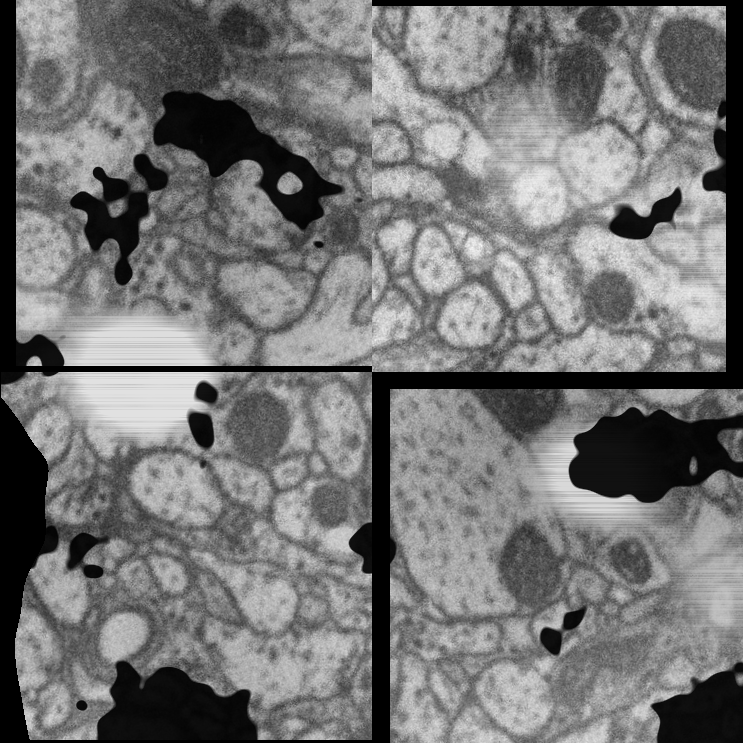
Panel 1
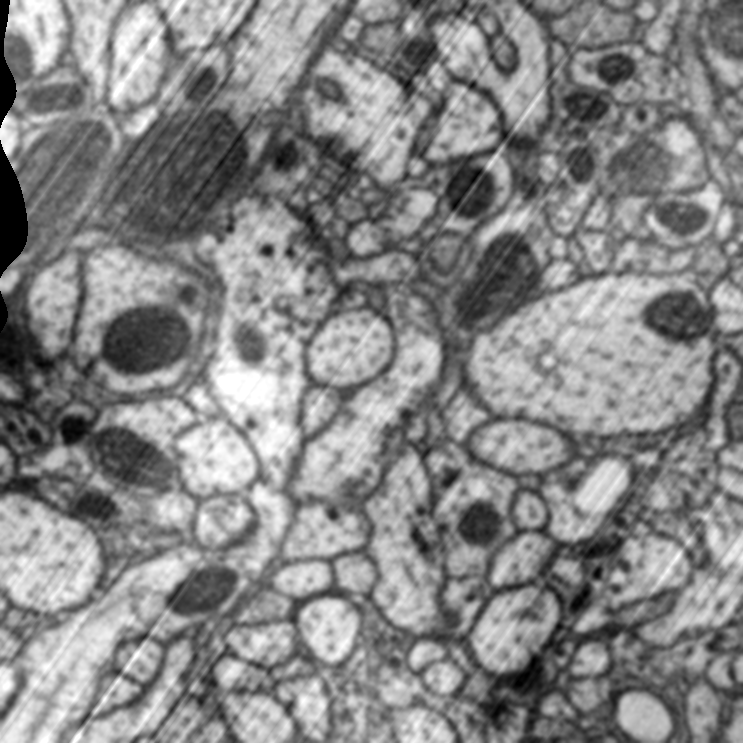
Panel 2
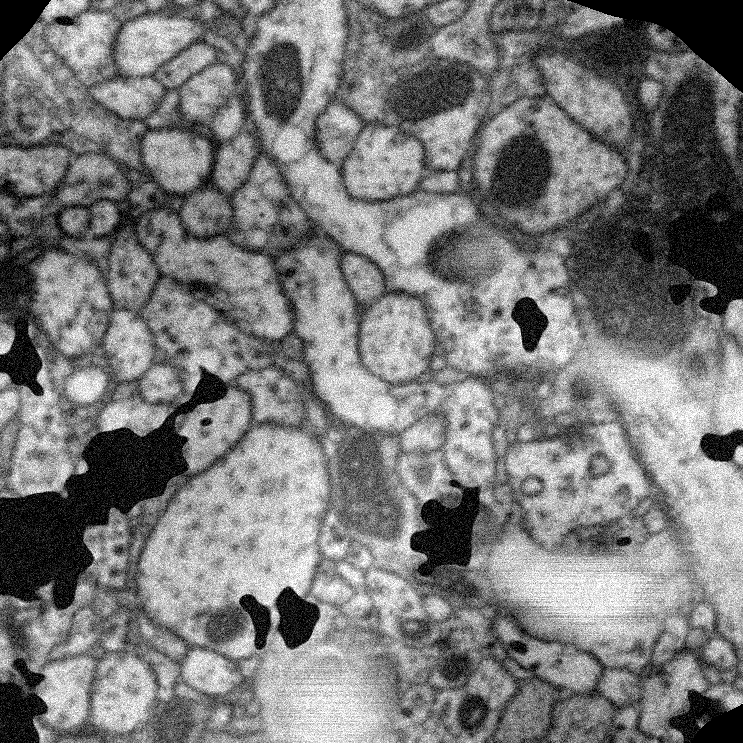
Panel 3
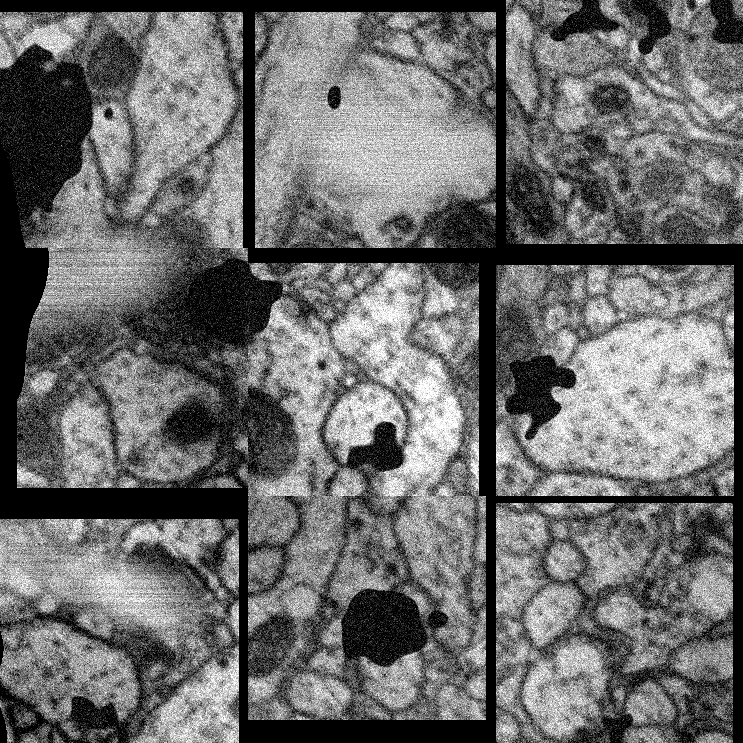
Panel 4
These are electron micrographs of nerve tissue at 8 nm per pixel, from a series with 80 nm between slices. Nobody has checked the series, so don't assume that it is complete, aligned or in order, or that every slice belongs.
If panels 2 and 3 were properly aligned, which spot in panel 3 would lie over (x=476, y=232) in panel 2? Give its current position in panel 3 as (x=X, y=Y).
(x=416, y=505)

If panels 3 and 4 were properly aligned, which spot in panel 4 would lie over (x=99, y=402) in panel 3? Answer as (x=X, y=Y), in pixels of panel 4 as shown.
(x=621, y=593)

